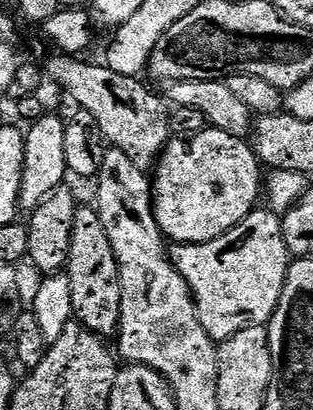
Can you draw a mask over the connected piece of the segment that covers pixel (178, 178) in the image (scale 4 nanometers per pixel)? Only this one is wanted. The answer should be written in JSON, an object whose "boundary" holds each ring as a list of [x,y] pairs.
{"boundary":[[[209,126],[197,136],[169,139],[164,152],[156,161],[154,175],[150,180],[152,209],[162,234],[178,244],[205,244],[214,238],[222,238],[222,234],[234,230],[234,226],[243,222],[257,207],[256,199],[262,196],[260,171],[262,165],[251,143],[217,128]]]}

